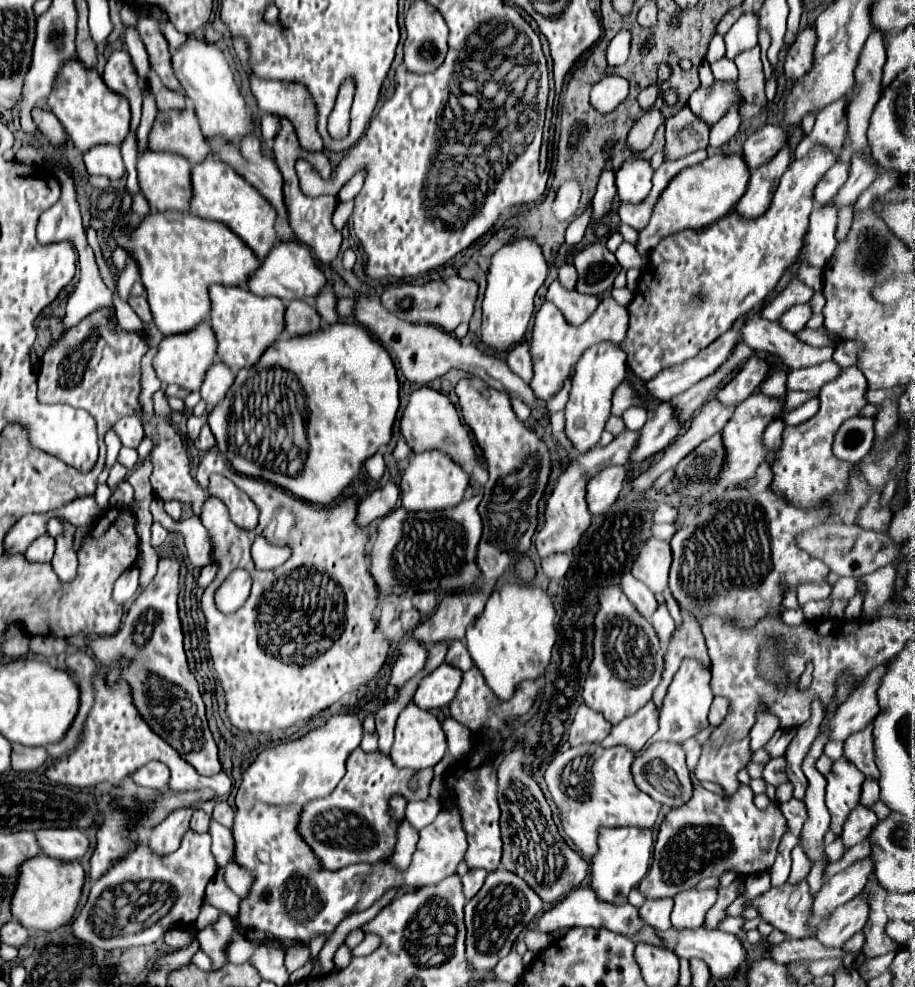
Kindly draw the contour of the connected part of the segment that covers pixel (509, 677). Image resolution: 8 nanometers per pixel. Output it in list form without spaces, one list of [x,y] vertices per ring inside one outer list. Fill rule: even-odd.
[[[517,584],[495,588],[485,604],[483,614],[479,614],[475,624],[467,628],[465,640],[469,654],[475,666],[481,670],[487,686],[501,700],[509,700],[519,682],[537,678],[549,664],[551,650],[557,640],[553,602],[541,588]]]

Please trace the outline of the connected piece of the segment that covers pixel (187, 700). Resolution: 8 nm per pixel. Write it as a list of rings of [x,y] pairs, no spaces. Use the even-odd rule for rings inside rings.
[[[173,556],[159,562],[159,574],[155,574],[153,584],[149,584],[147,588],[149,590],[143,590],[127,610],[121,630],[111,638],[97,638],[93,642],[93,654],[101,664],[109,666],[115,666],[119,656],[131,658],[131,666],[123,672],[123,678],[129,680],[135,696],[135,706],[145,722],[151,724],[151,728],[169,746],[173,746],[181,754],[181,758],[187,760],[199,774],[219,774],[223,772],[223,768],[217,758],[217,744],[209,732],[201,692],[187,668],[183,650],[183,632],[177,614],[179,564]],[[149,626],[153,626],[151,632]]]

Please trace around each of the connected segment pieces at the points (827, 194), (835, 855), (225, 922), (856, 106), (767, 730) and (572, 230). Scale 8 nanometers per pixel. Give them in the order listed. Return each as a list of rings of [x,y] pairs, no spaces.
[[[837,162],[833,168],[829,168],[829,172],[819,180],[815,188],[815,206],[829,202],[831,196],[839,192],[839,188],[843,186],[843,180],[847,180],[847,168],[851,168],[849,162]]]
[[[837,838],[833,844],[825,846],[825,854],[829,856],[829,860],[831,860],[831,862],[839,862],[839,860],[843,858],[843,854],[845,854],[843,844],[841,844],[841,838]]]
[[[221,914],[219,922],[215,926],[207,926],[205,930],[201,930],[197,934],[199,946],[201,950],[211,958],[211,968],[219,970],[223,968],[229,960],[227,960],[227,950],[229,944],[235,940],[235,930],[233,930],[233,922],[227,914]]]
[[[873,30],[867,38],[867,44],[861,52],[859,64],[855,68],[855,84],[859,90],[847,108],[847,122],[849,122],[849,136],[853,150],[863,150],[867,144],[867,124],[869,116],[881,96],[881,68],[885,64],[885,44],[883,36]]]
[[[761,704],[757,708],[757,720],[751,728],[751,750],[759,750],[767,744],[767,740],[775,734],[775,730],[779,728],[779,718],[775,714],[769,712],[767,704]]]
[[[587,206],[587,210],[569,224],[567,234],[565,234],[565,244],[567,244],[567,248],[575,248],[575,246],[581,242],[585,230],[587,230],[587,226],[589,226],[589,222],[591,222],[591,206]]]

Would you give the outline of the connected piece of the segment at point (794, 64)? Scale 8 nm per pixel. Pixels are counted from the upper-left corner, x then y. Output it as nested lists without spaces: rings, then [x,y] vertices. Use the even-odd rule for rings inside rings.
[[[805,28],[799,32],[795,44],[789,48],[785,58],[785,76],[797,80],[811,70],[811,54],[815,54],[815,30]]]

